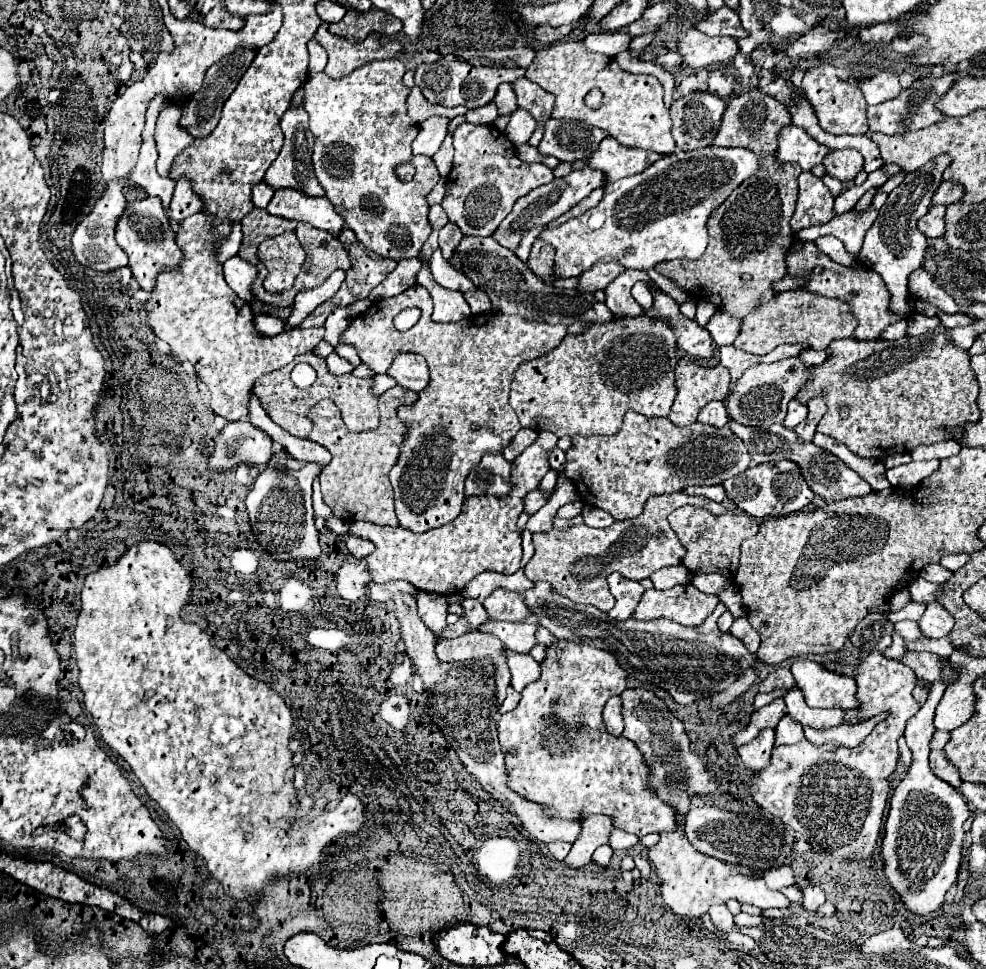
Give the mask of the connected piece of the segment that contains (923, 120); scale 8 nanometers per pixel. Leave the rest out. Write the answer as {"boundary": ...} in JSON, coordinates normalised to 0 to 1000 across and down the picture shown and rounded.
{"boundary":[[[962,74],[952,80],[930,80],[926,89],[922,89],[920,93],[914,93],[912,99],[898,103],[894,107],[881,109],[879,122],[881,122],[883,136],[896,136],[896,138],[908,140],[908,138],[918,138],[924,134],[934,134],[956,124],[958,118],[950,111],[950,105],[960,97],[960,93],[969,87],[969,83],[971,83],[971,74]]]}

